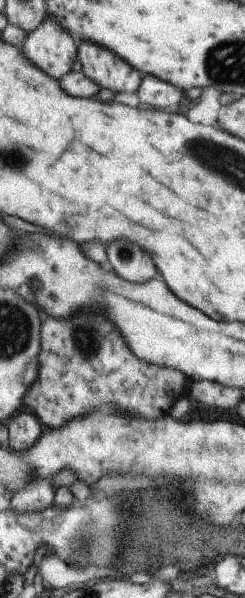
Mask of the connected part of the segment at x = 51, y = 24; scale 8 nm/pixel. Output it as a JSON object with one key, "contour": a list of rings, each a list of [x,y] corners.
{"contour":[[[46,17],[35,31],[27,32],[21,51],[43,73],[59,79],[73,67],[78,41],[71,33],[63,31],[55,17]]]}

